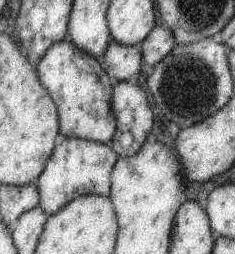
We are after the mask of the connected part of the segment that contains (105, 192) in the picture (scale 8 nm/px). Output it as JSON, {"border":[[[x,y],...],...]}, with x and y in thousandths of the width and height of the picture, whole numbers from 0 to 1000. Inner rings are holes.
{"border":[[[281,539],[230,579],[187,677],[153,705],[170,768],[166,807],[187,835],[217,846],[336,772],[460,776],[472,760],[472,677],[506,618],[464,563]]]}

